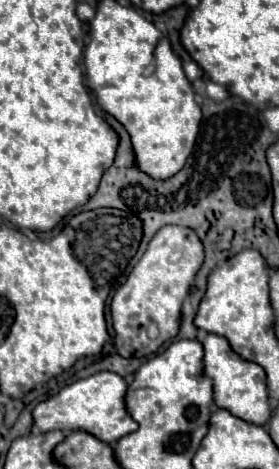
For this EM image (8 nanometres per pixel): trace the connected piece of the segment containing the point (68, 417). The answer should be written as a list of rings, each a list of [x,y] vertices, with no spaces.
[[[97,372],[89,378],[77,380],[65,386],[59,394],[39,402],[33,408],[33,428],[35,432],[51,432],[51,430],[83,430],[97,436],[101,442],[113,446],[119,438],[137,430],[137,424],[125,410],[125,380],[115,372]]]

